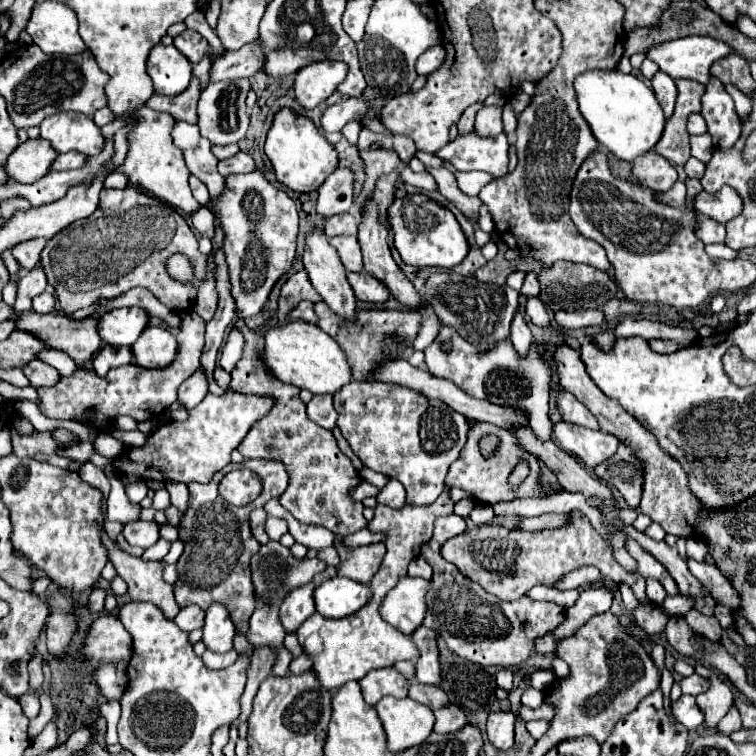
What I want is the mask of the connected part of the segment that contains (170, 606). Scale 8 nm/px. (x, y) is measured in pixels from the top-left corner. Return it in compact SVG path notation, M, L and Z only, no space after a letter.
M102 530L102 544L108 548L108 562L112 562L114 568L116 568L116 572L118 572L118 576L126 580L126 584L128 584L128 596L132 600L156 604L164 612L166 618L174 618L180 612L180 606L178 606L178 602L174 598L174 586L172 584L166 584L164 578L162 578L162 572L164 572L164 566L166 566L162 560L158 560L158 562L142 560L138 556L132 556L128 552L124 552L118 546L118 542L110 540L110 536L104 530Z

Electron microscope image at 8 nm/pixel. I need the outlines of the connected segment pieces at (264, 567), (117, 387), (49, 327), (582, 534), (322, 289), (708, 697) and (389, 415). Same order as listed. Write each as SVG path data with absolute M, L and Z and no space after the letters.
M268 542L260 548L260 552L252 558L252 580L256 588L256 596L262 602L280 602L290 590L296 586L302 586L314 578L314 574L322 572L326 568L326 562L314 558L314 560L298 560L290 554L288 548L284 548L280 542Z
M186 310L180 314L180 326L176 332L178 346L180 346L178 358L168 368L146 370L142 366L128 364L128 366L110 370L104 378L96 376L92 370L76 368L72 376L66 376L66 378L60 376L60 380L54 386L36 388L38 400L40 400L38 408L46 418L74 420L74 422L92 426L98 432L106 432L106 426L112 426L114 420L122 414L128 414L138 422L156 420L176 400L178 386L200 368L204 328L206 328L206 322L194 310Z
M22 314L20 330L38 334L52 350L66 352L78 366L84 366L92 354L102 346L98 338L98 318L74 320L64 314Z
M572 512L572 524L558 530L526 532L526 530L506 530L490 524L474 526L472 530L466 530L446 540L440 552L442 558L452 562L466 578L474 580L488 594L494 594L506 602L522 598L536 584L552 586L564 574L574 572L582 566L596 566L606 578L612 578L614 582L624 580L632 588L640 603L649 602L645 593L645 579L638 573L628 574L612 558L612 548L592 528L592 524L582 512Z
M314 228L308 236L306 236L306 250L302 256L304 268L310 276L312 286L316 288L316 292L322 296L322 300L342 318L354 318L356 316L356 298L354 292L346 280L346 270L338 258L338 252L328 244L324 232L320 232L318 228Z
M696 664L696 672L698 672L702 678L710 680L708 690L706 690L704 694L698 694L696 700L698 700L700 710L702 710L704 716L706 716L704 728L714 730L716 724L720 722L720 718L722 718L722 716L730 710L730 706L734 704L734 692L732 692L732 688L730 688L726 682L722 682L710 668L706 668L706 666L702 666L702 664Z
M348 382L334 394L338 428L364 466L396 478L416 506L430 505L444 489L450 464L466 444L468 420L442 400L426 400L416 390L388 382Z

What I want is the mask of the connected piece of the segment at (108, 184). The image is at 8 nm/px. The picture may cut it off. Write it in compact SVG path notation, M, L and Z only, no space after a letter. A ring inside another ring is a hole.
M114 172L104 180L104 188L122 189L129 183L126 175L119 172Z

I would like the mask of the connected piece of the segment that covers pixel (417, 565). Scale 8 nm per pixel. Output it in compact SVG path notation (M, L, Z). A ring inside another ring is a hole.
M414 558L412 564L408 566L408 574L410 574L410 576L422 576L422 578L430 580L430 576L432 576L432 568L428 566L428 562L426 562L424 558Z

